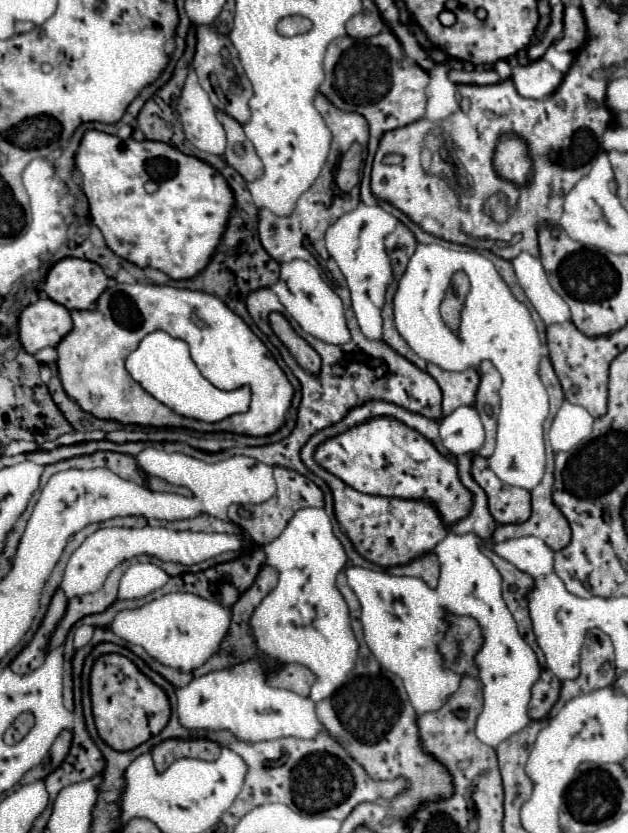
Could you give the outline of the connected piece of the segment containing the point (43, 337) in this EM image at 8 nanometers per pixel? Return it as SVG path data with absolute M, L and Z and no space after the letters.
M39 298L19 316L19 342L29 354L37 354L45 346L57 346L71 328L73 322L65 306Z

